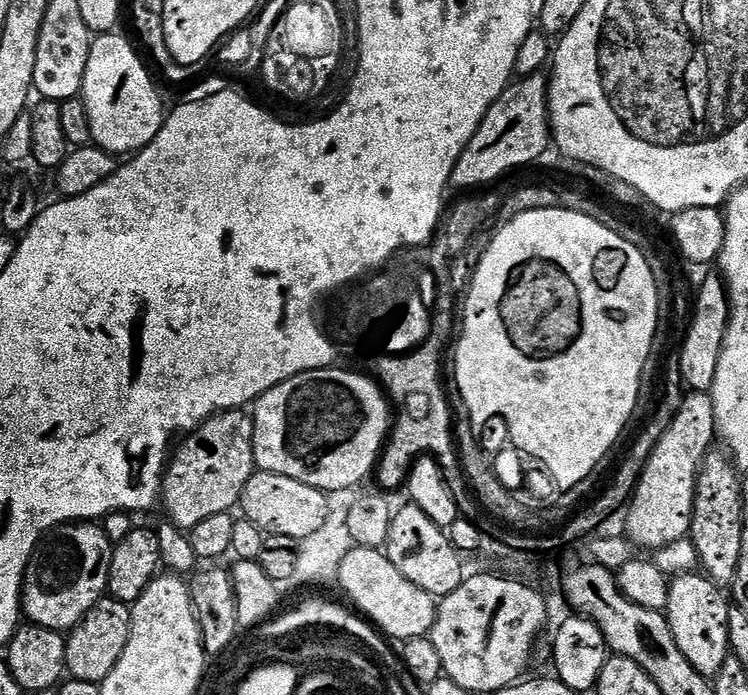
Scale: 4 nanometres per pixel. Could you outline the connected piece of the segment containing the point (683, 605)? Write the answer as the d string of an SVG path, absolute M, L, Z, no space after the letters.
M689 574L677 576L668 586L668 625L678 642L678 650L686 654L686 662L698 670L698 674L713 678L722 670L730 655L728 644L727 614L730 600L707 575Z

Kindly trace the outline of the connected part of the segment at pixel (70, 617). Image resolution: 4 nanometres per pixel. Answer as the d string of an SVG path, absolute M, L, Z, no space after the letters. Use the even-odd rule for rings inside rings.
M96 522L65 524L55 529L28 565L22 593L23 615L27 619L29 616L37 628L52 628L61 634L75 628L99 600L105 599L113 547Z

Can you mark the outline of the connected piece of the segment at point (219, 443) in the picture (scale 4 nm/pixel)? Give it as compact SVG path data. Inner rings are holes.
M240 410L222 412L201 424L167 465L162 485L162 508L168 511L171 527L191 530L213 514L232 512L256 468L252 453L252 417Z

